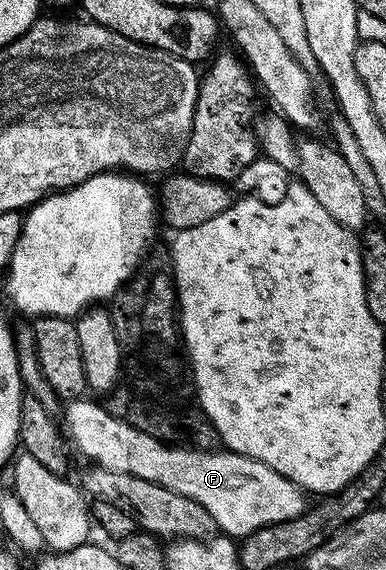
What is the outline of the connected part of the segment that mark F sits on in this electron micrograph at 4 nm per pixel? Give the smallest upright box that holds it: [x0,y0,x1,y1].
[62,398,306,538]

